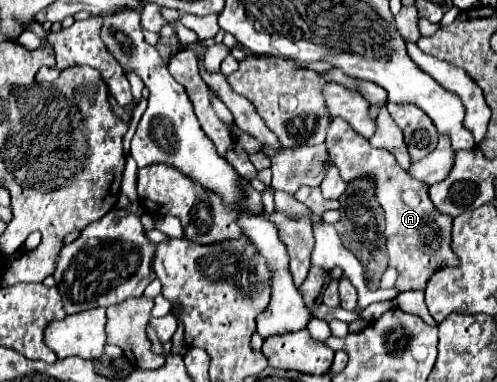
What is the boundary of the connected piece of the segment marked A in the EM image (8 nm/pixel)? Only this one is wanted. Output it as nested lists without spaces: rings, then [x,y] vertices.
[[[330,118],[328,134],[326,134],[328,156],[332,164],[340,170],[340,176],[350,182],[358,176],[374,176],[378,180],[376,196],[380,206],[386,212],[386,250],[388,250],[388,268],[398,270],[396,288],[400,292],[406,290],[424,290],[430,274],[440,264],[456,266],[456,256],[450,250],[450,228],[452,218],[440,214],[430,202],[429,186],[419,180],[412,180],[394,160],[388,150],[372,148],[364,136],[354,132],[342,118]]]

